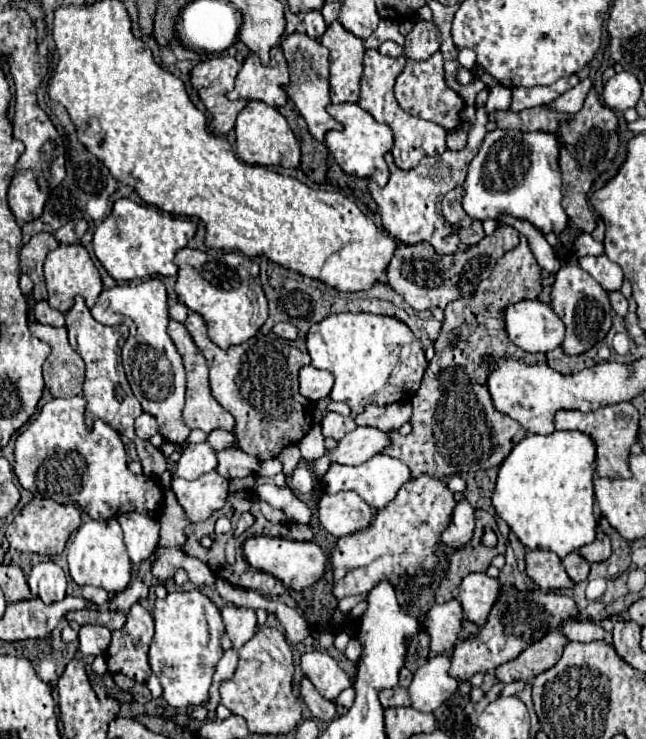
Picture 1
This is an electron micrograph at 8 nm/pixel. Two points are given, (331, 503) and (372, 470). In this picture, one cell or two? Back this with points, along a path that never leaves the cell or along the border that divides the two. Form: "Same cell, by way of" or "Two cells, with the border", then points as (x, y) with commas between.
Two cells, with the border (324, 492), (328, 494), (336, 494), (336, 492), (346, 490), (356, 491), (373, 509), (376, 510)

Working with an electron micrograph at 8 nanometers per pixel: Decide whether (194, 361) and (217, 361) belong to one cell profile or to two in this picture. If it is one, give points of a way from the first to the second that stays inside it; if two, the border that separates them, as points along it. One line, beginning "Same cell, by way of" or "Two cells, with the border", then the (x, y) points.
Two cells, with the border (184, 323), (195, 345), (198, 346), (206, 359), (212, 396), (234, 417), (235, 426), (233, 431)

